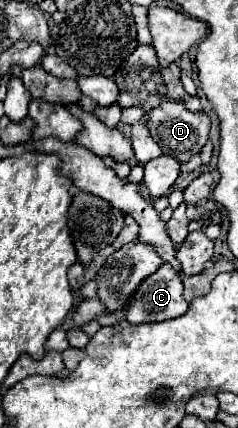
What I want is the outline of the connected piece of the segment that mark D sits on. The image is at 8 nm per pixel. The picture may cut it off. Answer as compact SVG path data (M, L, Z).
M166 101L148 113L148 127L150 127L152 139L156 139L162 153L184 163L192 155L198 155L202 151L202 147L206 145L208 133L210 133L210 117L202 111L198 111L198 113L188 111L182 101Z

